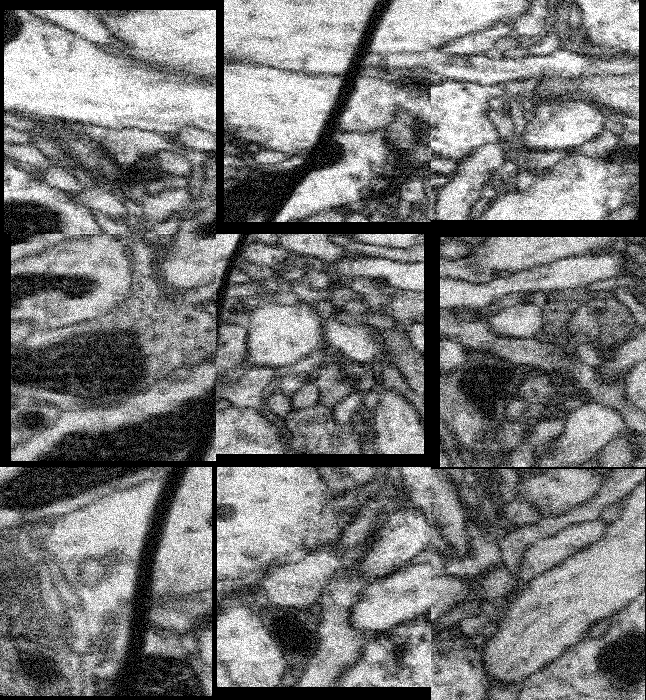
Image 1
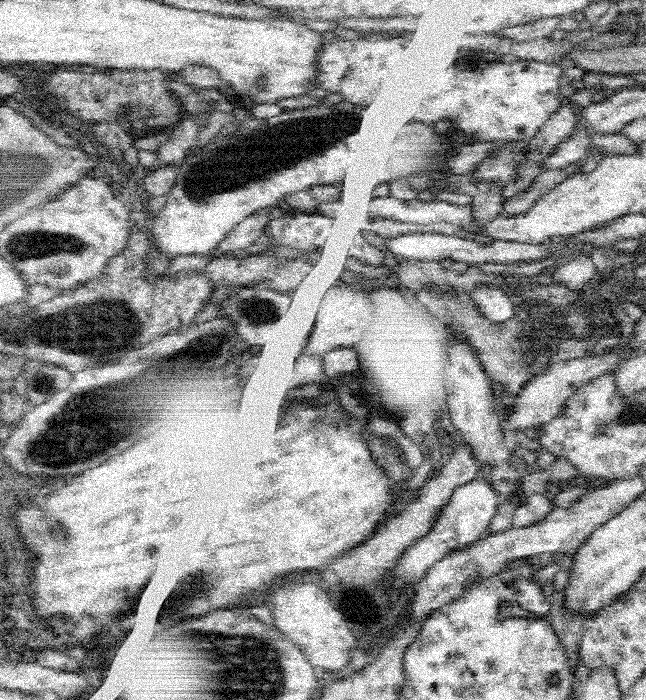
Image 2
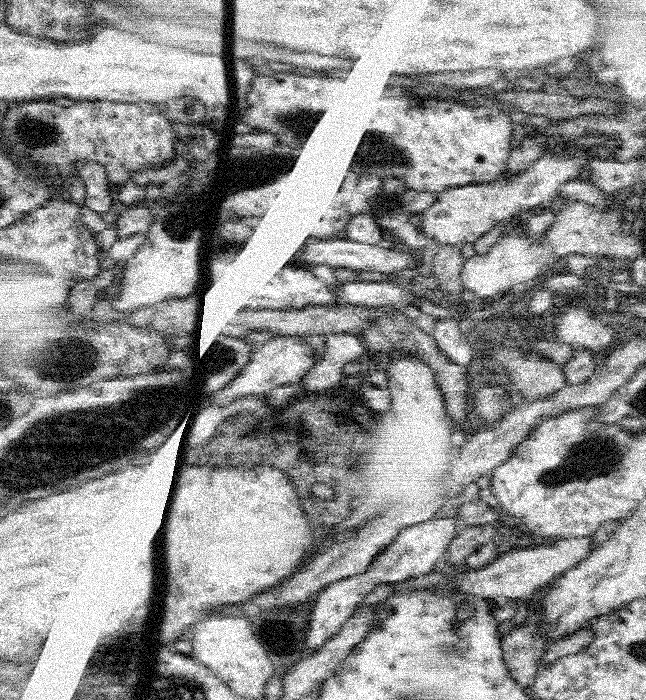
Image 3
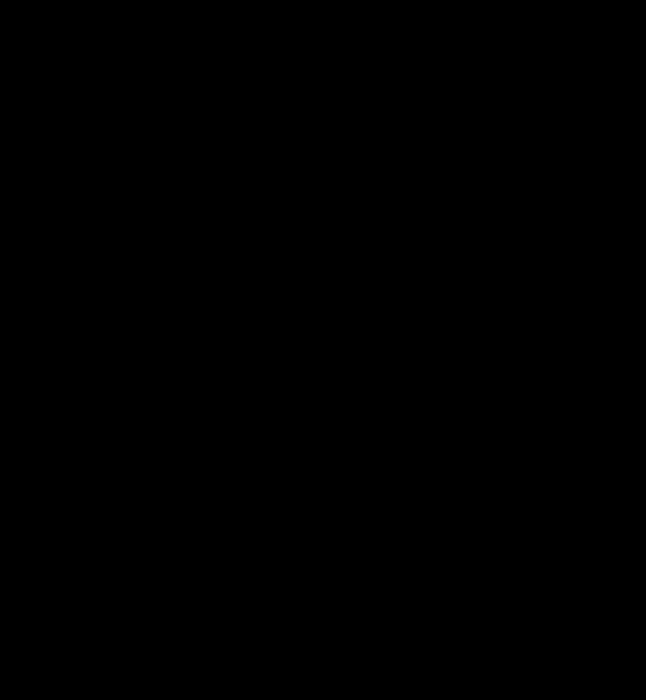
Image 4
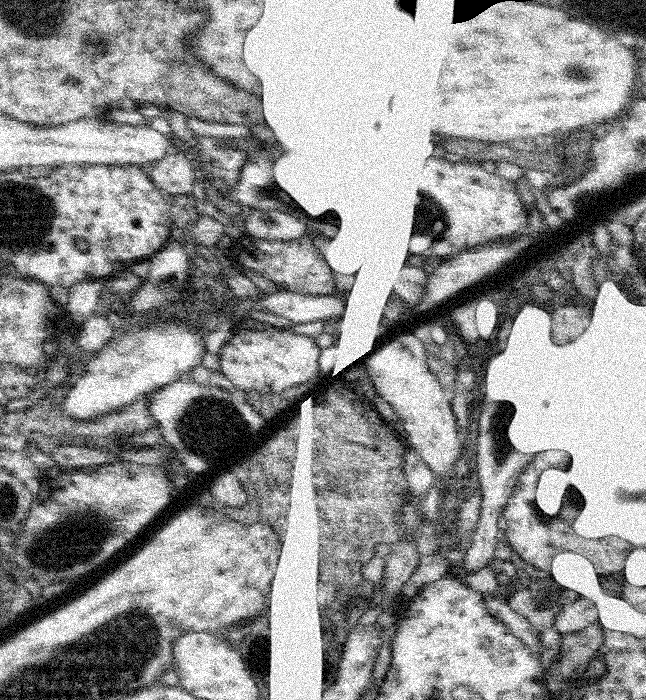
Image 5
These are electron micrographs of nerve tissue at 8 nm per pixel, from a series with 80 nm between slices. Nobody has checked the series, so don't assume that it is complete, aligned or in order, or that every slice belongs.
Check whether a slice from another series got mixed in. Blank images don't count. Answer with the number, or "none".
none

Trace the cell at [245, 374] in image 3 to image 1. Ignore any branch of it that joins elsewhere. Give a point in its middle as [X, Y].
[283, 335]

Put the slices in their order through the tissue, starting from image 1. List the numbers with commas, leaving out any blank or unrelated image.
1, 2, 3, 5

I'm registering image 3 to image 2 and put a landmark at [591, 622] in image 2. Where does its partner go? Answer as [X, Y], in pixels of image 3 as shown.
[542, 673]

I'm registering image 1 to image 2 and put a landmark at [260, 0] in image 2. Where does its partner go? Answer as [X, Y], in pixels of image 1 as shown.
[273, 43]

